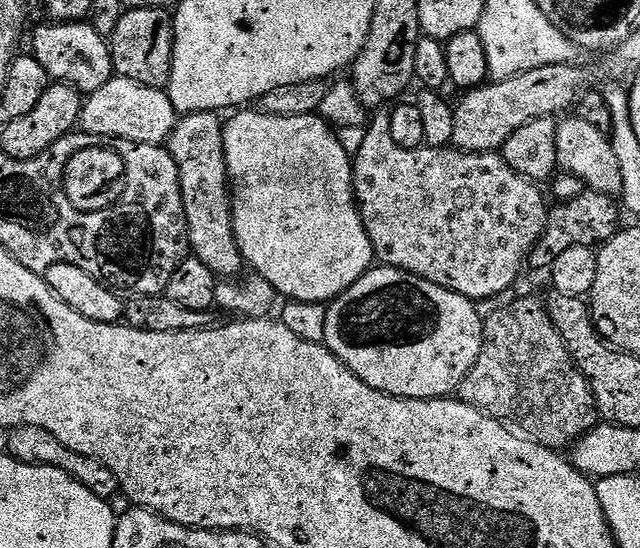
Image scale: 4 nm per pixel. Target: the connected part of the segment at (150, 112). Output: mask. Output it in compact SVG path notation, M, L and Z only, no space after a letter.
M114 76L99 90L90 93L81 110L80 127L93 136L135 141L140 144L160 144L173 132L175 113L169 94L164 89L143 86Z

